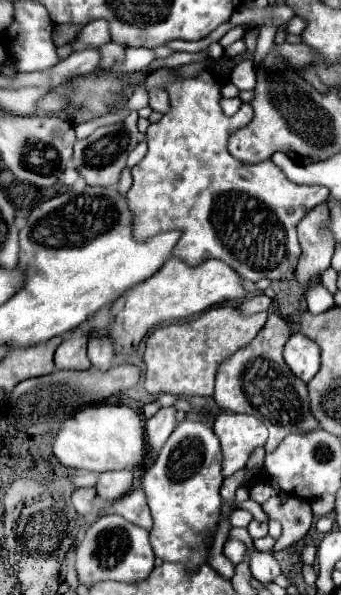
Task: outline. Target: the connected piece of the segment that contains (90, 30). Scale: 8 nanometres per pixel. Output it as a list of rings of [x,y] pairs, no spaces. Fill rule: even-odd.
[[[104,19],[92,21],[86,27],[82,27],[82,31],[76,35],[76,39],[72,41],[72,51],[80,51],[80,49],[88,49],[88,45],[104,45],[110,41],[108,35],[108,23]]]

